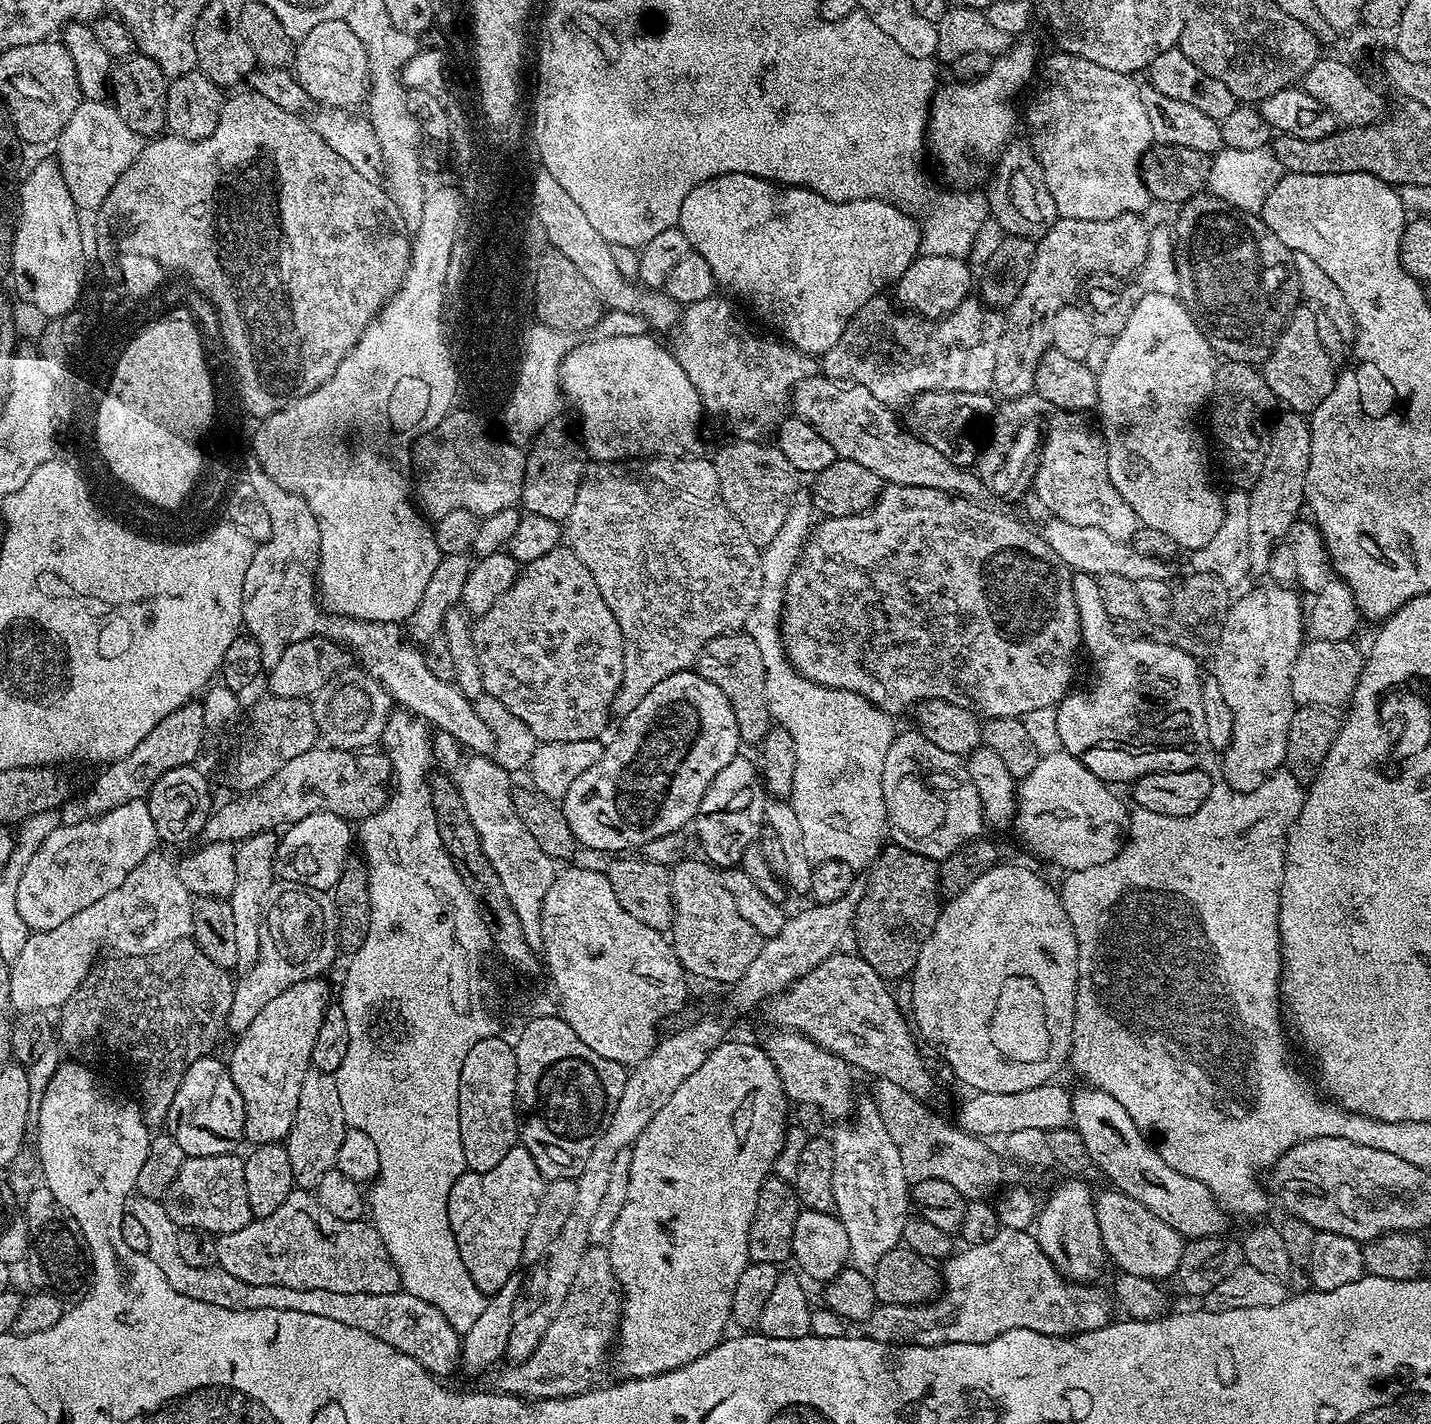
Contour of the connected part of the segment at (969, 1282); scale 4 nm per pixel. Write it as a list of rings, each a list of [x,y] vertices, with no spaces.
[[[1001,1227],[990,1242],[982,1246],[961,1247],[961,1252],[947,1257],[942,1268],[942,1288],[944,1293],[927,1304],[880,1304],[862,1322],[863,1335],[883,1344],[917,1344],[918,1346],[942,1346],[943,1344],[981,1344],[990,1342],[1002,1334],[1017,1328],[1034,1330],[1047,1336],[1080,1336],[1084,1332],[1102,1330],[1113,1323],[1114,1300],[1104,1288],[1096,1288],[1095,1283],[1073,1284],[1060,1275],[1042,1254],[1035,1235],[1022,1229]]]

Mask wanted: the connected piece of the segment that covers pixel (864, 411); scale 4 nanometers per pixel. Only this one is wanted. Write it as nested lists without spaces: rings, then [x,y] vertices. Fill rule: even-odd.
[[[817,374],[806,378],[793,390],[790,408],[800,419],[810,422],[810,426],[814,426],[814,430],[818,430],[818,434],[830,442],[830,446],[834,446],[839,459],[858,462],[858,466],[874,470],[881,481],[926,486],[969,498],[981,495],[982,485],[975,471],[950,462],[919,435],[916,437],[903,432],[896,421],[897,413],[878,402],[878,398],[874,398],[866,386],[832,380],[829,376]]]

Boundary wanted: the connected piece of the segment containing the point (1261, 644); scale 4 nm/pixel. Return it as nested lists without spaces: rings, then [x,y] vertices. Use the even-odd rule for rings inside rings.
[[[1268,582],[1265,588],[1252,588],[1245,596],[1231,601],[1228,613],[1222,626],[1220,640],[1216,643],[1216,651],[1211,657],[1211,675],[1218,678],[1218,686],[1222,686],[1222,698],[1226,698],[1226,706],[1234,716],[1234,732],[1232,744],[1224,749],[1223,783],[1235,792],[1249,792],[1281,771],[1288,741],[1288,724],[1292,721],[1294,701],[1290,690],[1290,674],[1294,666],[1294,658],[1298,658],[1300,647],[1306,642],[1306,608],[1300,605],[1298,597],[1292,593],[1291,587]]]

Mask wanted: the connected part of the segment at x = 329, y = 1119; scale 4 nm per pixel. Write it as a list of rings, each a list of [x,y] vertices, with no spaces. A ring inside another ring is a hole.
[[[309,1067],[302,1082],[302,1090],[298,1094],[298,1110],[294,1114],[292,1128],[284,1141],[287,1153],[290,1155],[293,1183],[299,1189],[313,1189],[320,1183],[325,1173],[335,1167],[338,1147],[341,1146],[346,1132],[335,1075]]]

